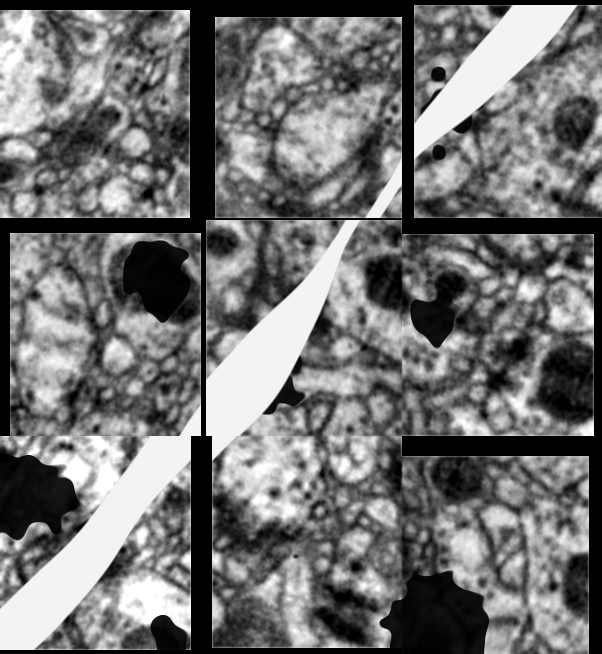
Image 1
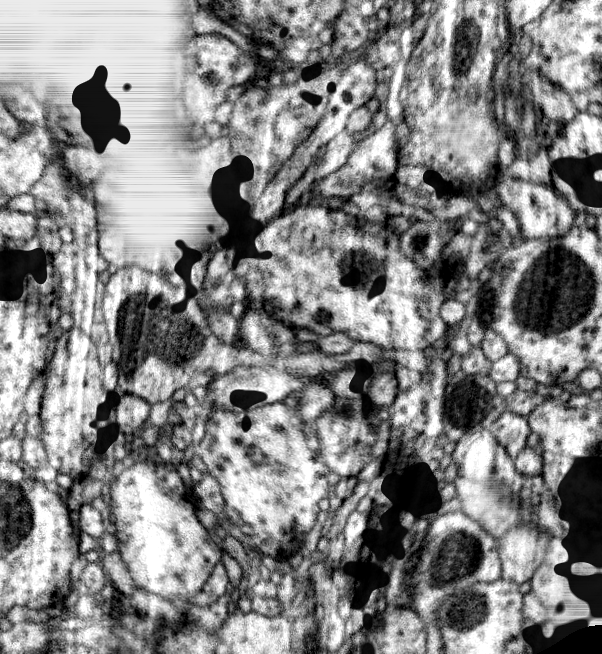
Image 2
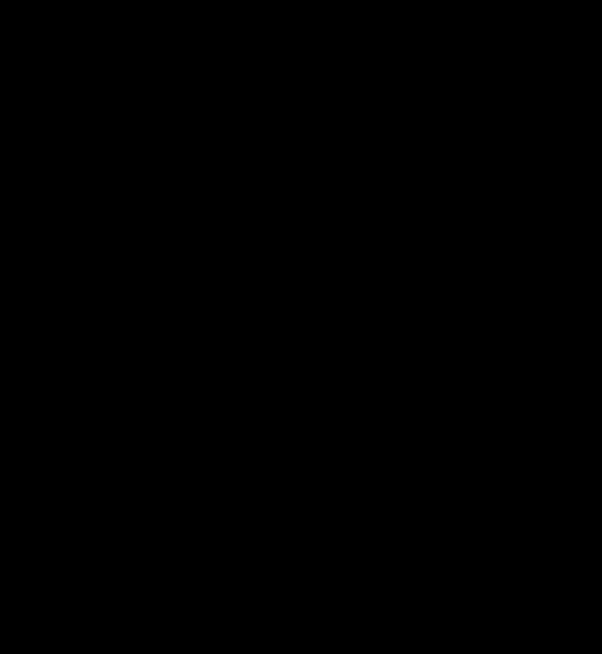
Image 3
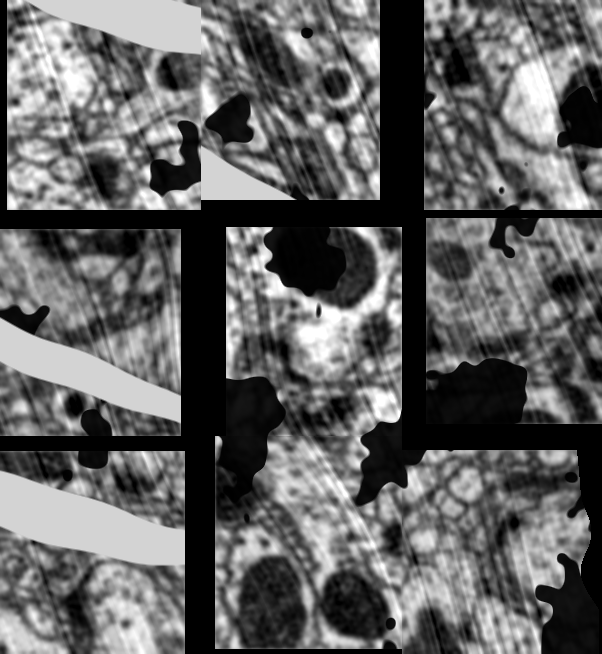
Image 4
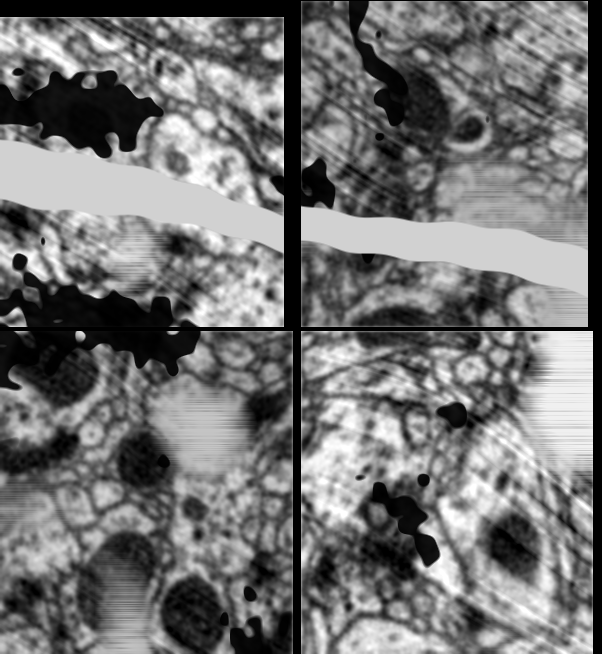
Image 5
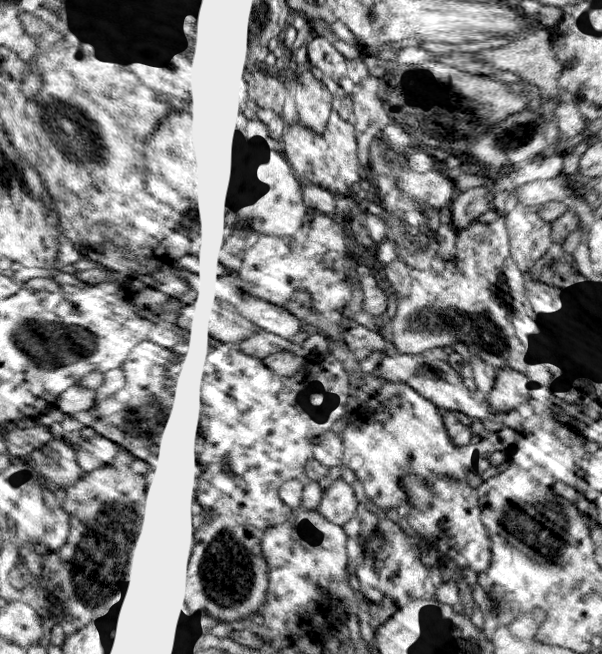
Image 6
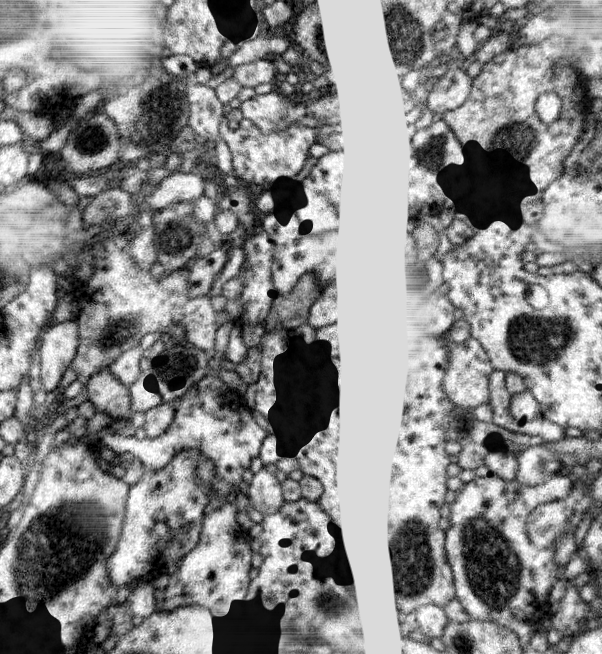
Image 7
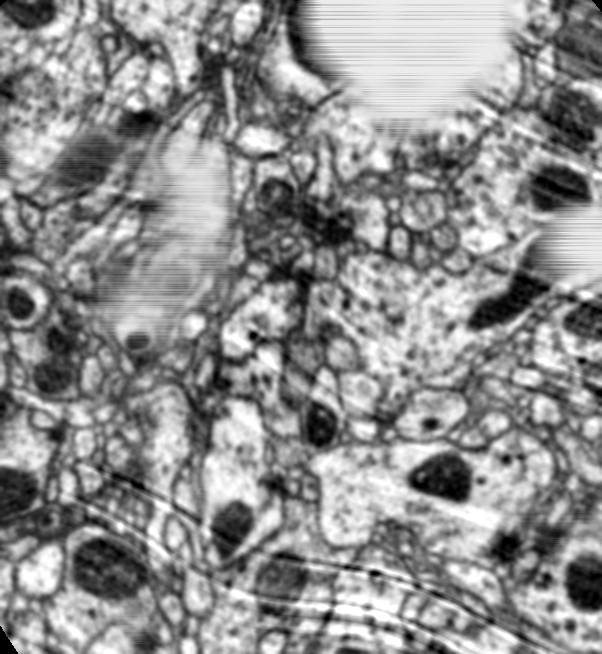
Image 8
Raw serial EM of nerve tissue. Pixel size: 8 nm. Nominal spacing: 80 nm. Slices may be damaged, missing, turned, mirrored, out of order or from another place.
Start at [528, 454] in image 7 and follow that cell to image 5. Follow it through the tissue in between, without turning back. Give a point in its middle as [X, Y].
[73, 504]

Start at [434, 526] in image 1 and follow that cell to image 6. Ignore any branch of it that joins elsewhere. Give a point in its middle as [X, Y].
[95, 577]

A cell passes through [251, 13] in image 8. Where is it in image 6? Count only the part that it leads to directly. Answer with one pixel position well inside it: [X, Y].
[598, 474]

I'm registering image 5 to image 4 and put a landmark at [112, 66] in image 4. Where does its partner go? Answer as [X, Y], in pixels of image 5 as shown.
[316, 307]

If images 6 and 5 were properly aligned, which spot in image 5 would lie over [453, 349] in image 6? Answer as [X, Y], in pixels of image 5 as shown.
[416, 349]

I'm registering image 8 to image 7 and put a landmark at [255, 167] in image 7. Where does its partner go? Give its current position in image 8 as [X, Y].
[168, 399]

